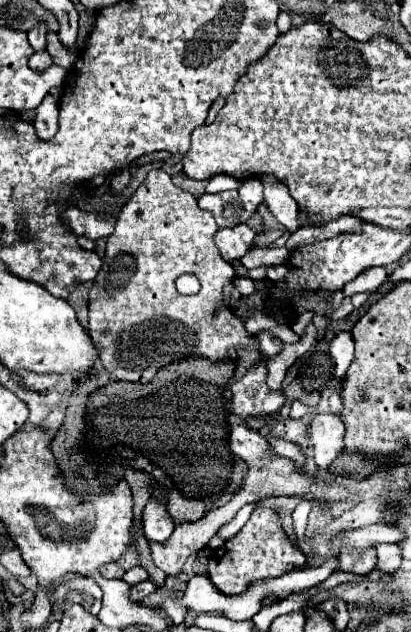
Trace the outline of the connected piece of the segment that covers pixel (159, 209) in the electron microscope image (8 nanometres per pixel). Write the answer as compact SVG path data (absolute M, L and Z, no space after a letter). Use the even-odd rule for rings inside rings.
M164 169L150 171L146 181L134 191L130 201L116 217L116 229L108 237L102 269L90 289L90 335L100 351L104 369L120 381L148 383L158 369L188 357L202 357L212 363L228 359L230 347L258 343L254 333L246 331L244 319L236 317L234 309L224 303L224 287L234 283L236 273L228 261L222 259L214 235L218 225L212 213L202 211L196 197L176 187ZM184 273L196 275L200 291L196 295L182 295L176 289L176 279Z

